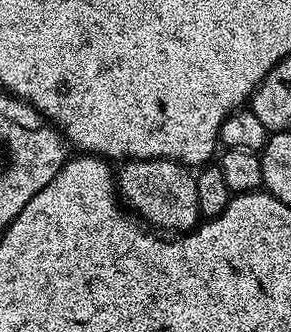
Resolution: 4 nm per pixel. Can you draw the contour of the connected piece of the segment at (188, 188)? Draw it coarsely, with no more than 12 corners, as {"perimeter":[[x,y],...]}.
{"perimeter":[[126,159],[120,202],[150,228],[202,218],[196,174],[174,159]]}

